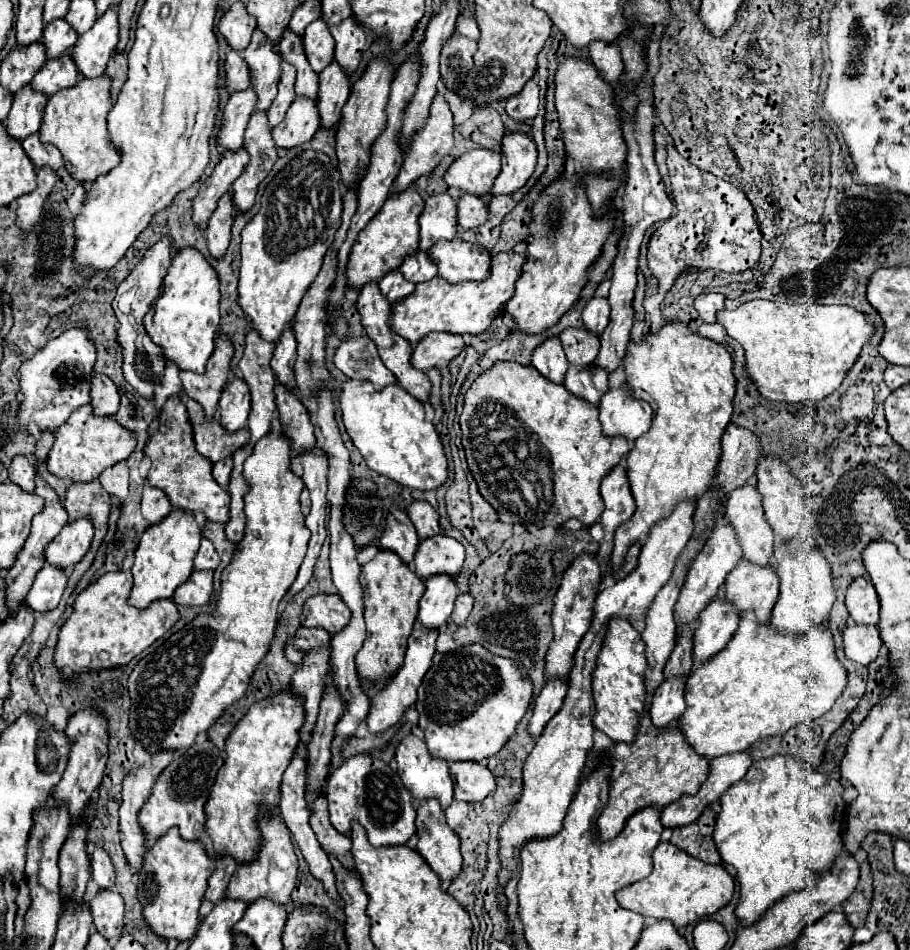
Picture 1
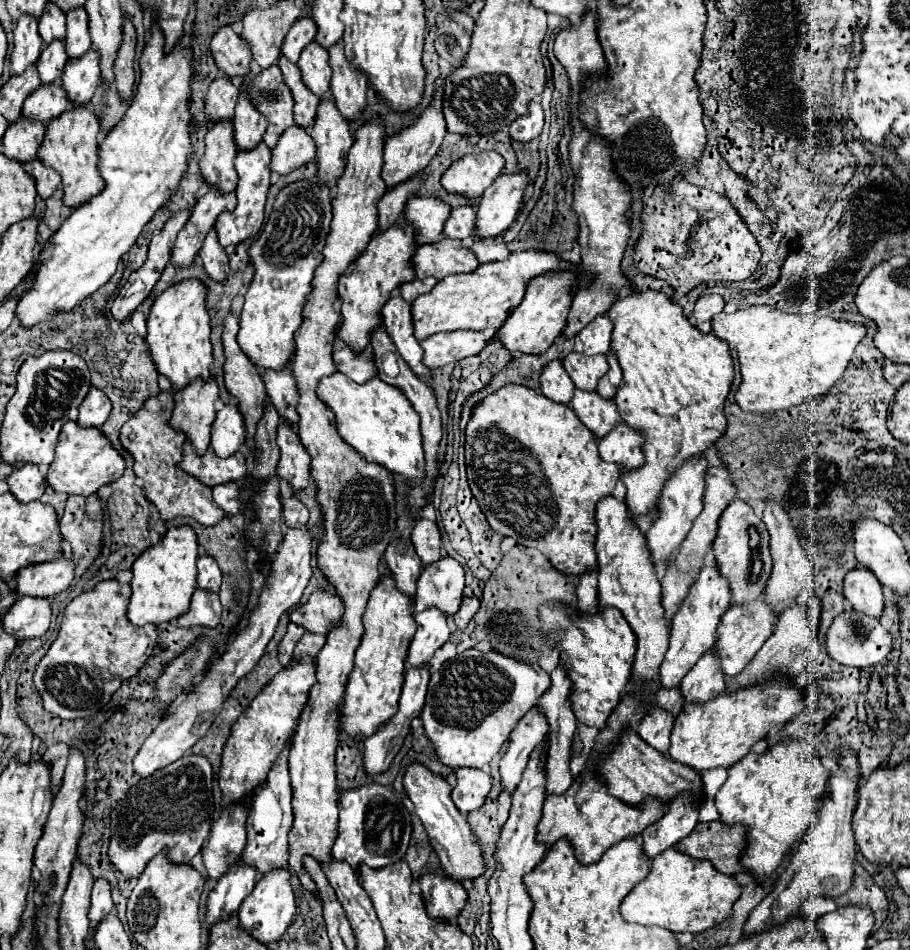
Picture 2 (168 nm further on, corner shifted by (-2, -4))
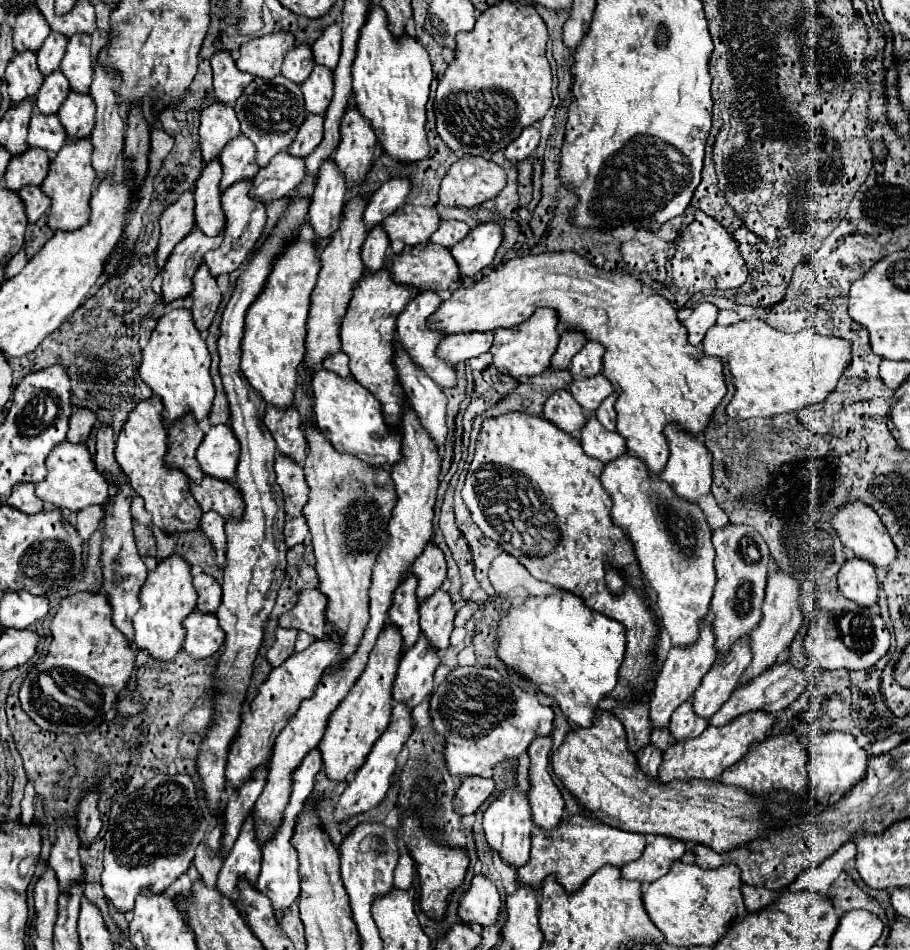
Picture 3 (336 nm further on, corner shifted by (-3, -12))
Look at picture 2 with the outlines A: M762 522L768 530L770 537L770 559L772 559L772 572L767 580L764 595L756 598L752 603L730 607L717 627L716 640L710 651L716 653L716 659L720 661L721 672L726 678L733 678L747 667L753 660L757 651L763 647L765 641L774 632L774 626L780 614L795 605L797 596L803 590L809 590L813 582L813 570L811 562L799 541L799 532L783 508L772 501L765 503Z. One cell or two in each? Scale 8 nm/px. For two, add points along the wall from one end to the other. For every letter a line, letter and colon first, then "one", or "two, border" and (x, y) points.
A: two, border (764, 595), (763, 600), (776, 619)

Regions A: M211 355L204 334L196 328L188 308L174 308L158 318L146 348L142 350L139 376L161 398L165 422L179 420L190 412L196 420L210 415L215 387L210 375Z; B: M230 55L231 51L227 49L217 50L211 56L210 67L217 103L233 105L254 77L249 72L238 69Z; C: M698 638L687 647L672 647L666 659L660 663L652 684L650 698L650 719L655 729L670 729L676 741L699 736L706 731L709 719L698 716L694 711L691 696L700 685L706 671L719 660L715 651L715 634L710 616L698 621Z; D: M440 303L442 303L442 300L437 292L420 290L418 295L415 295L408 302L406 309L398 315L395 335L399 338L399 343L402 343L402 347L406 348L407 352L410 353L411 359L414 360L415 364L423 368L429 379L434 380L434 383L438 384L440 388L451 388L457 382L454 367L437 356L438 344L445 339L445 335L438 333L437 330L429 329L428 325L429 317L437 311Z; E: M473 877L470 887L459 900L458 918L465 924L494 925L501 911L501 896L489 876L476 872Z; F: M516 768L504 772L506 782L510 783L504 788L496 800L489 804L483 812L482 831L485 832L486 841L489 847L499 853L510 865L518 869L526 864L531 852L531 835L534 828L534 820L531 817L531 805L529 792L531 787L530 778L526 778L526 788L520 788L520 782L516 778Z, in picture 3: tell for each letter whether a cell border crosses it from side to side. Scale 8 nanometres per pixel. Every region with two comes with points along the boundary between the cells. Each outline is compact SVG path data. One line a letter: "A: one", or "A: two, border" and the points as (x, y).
A: one
B: one
C: two, border (690, 699), (688, 698), (672, 713), (667, 726)
D: one
E: one
F: one

